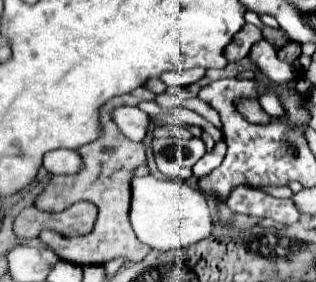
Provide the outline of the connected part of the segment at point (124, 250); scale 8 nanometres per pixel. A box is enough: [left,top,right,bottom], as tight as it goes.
[35,86,155,266]

